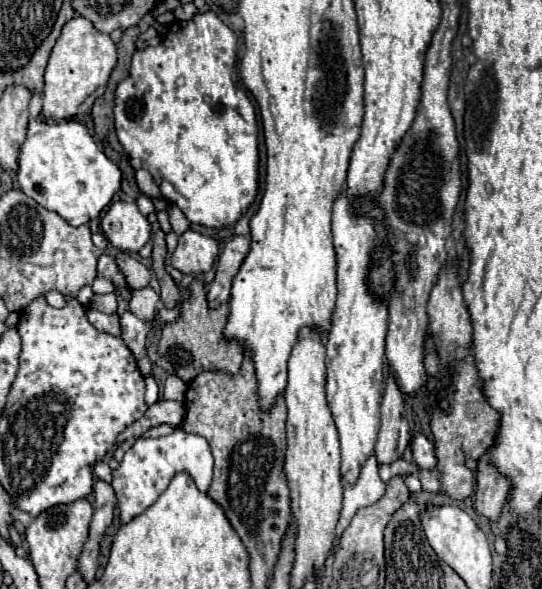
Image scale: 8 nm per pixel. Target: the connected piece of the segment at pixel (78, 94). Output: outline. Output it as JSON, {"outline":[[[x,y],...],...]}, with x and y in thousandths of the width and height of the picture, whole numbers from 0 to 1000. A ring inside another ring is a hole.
{"outline":[[[155,29],[129,32],[92,90],[92,104],[81,127],[81,182],[77,192],[89,202],[129,202],[162,192],[173,171],[196,154],[203,121],[214,110],[214,73],[173,49]]]}

